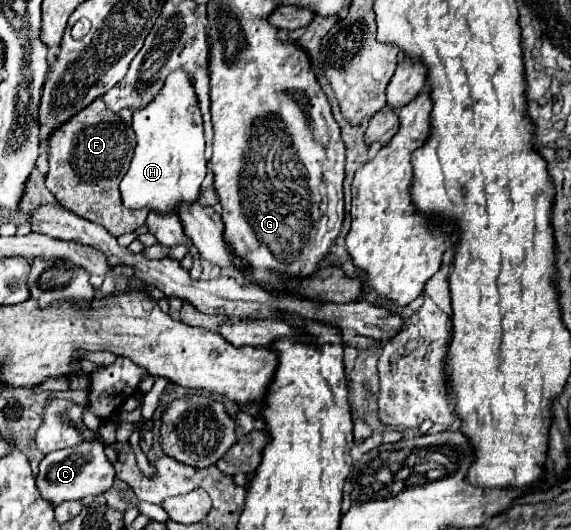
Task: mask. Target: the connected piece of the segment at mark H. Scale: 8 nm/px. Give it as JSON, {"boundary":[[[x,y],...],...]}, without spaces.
{"boundary":[[[174,70],[168,74],[164,86],[152,102],[134,112],[132,128],[136,132],[138,146],[130,170],[120,184],[124,206],[132,210],[150,208],[166,214],[176,210],[182,202],[196,202],[200,184],[206,176],[204,120],[200,114],[198,94],[184,70]]]}

